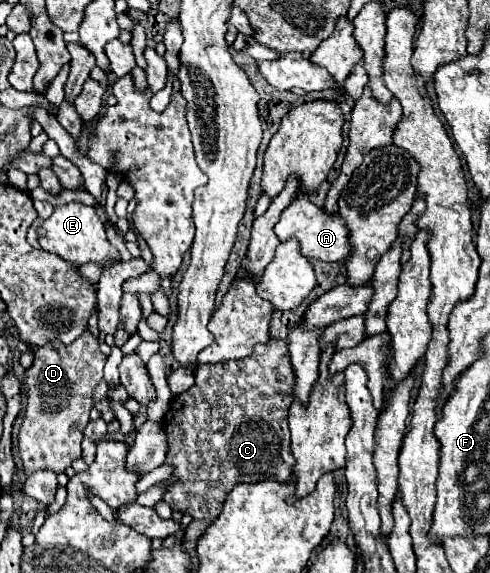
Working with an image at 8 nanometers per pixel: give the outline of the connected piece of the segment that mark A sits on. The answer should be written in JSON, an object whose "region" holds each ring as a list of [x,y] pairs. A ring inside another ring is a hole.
{"region":[[[305,195],[291,201],[291,205],[283,211],[279,223],[275,225],[275,233],[279,241],[287,241],[295,237],[299,241],[301,253],[307,259],[321,259],[327,263],[343,261],[349,257],[349,231],[339,215],[327,215],[323,209],[319,209],[315,203],[311,203]]]}

